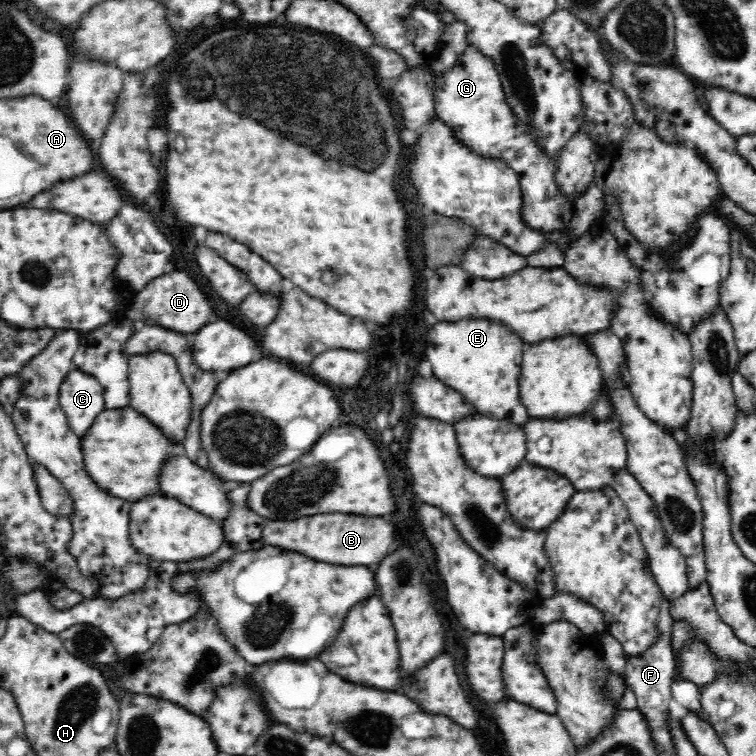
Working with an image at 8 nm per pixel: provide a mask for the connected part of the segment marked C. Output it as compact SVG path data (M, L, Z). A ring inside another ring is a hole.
M78 368L69 373L59 388L59 403L74 434L81 439L94 420L106 410L103 386Z

